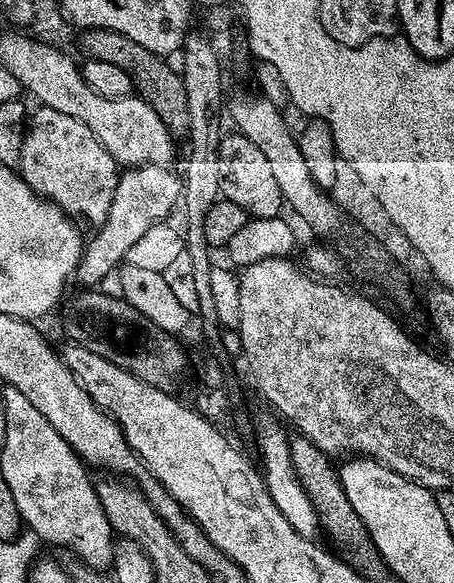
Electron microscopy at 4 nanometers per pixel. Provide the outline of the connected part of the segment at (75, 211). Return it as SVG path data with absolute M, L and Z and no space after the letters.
M40 107L37 110L33 117L31 114L24 130L18 166L20 178L39 197L53 201L69 217L85 217L92 227L98 227L106 219L114 199L118 176L115 159L85 125L78 123L78 119L70 119L70 115L62 115L62 111L53 109Z

